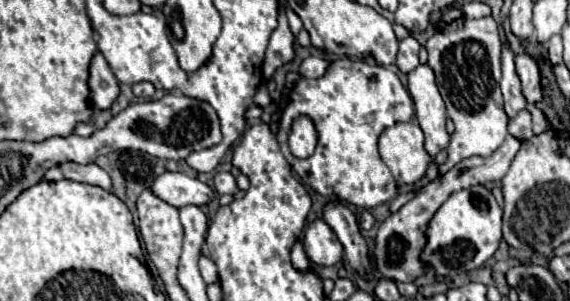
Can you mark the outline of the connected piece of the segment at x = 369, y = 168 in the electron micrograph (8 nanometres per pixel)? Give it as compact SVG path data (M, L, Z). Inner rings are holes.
M341 58L329 64L325 76L317 80L300 78L295 84L290 98L289 108L285 108L285 114L279 121L279 130L276 133L277 141L280 145L283 156L287 162L293 166L293 170L301 176L301 180L311 186L317 194L321 196L337 196L339 200L349 202L360 208L373 208L377 204L389 202L397 194L397 184L393 180L393 174L389 168L383 164L379 152L377 152L377 138L379 134L387 128L393 126L395 122L407 122L413 116L413 100L409 100L409 92L403 88L401 80L397 78L395 72L385 70L383 66L369 66L365 60L353 58ZM299 116L307 116L313 120L317 132L319 132L319 142L315 152L309 158L295 158L289 150L287 138L291 132L291 122Z

